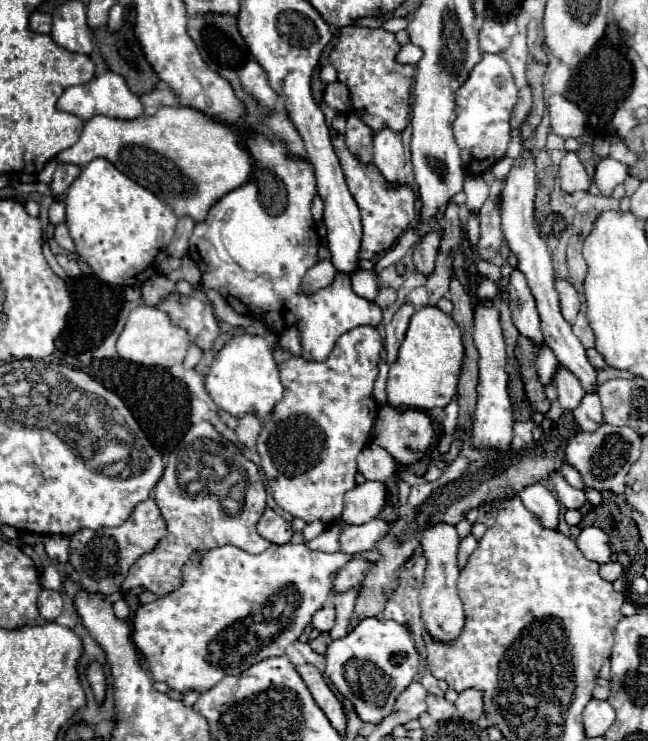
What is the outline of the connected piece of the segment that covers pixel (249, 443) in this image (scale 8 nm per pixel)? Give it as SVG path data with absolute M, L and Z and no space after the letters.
M247 413L239 419L237 423L237 437L239 441L245 445L245 447L255 447L255 441L257 441L257 435L261 431L261 421L253 415L253 413Z

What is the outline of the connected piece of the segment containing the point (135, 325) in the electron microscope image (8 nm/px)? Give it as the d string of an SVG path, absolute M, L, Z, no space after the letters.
M139 305L129 313L127 325L117 339L117 351L123 359L149 365L149 367L157 365L165 369L173 365L181 365L185 359L187 347L189 347L189 333L181 329L179 325L173 325L165 311L157 307L149 307L149 305Z

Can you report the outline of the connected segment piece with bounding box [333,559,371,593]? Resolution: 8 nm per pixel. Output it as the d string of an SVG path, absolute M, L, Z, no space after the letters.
M351 559L347 561L347 565L335 575L335 593L339 591L347 591L355 585L361 585L363 577L365 577L365 571L369 569L369 561L367 559Z

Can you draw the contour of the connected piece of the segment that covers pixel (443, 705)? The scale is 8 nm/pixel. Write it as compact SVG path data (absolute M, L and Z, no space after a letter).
M427 695L427 713L435 719L435 721L445 721L453 715L455 705L449 703L445 697L437 697L437 695Z

